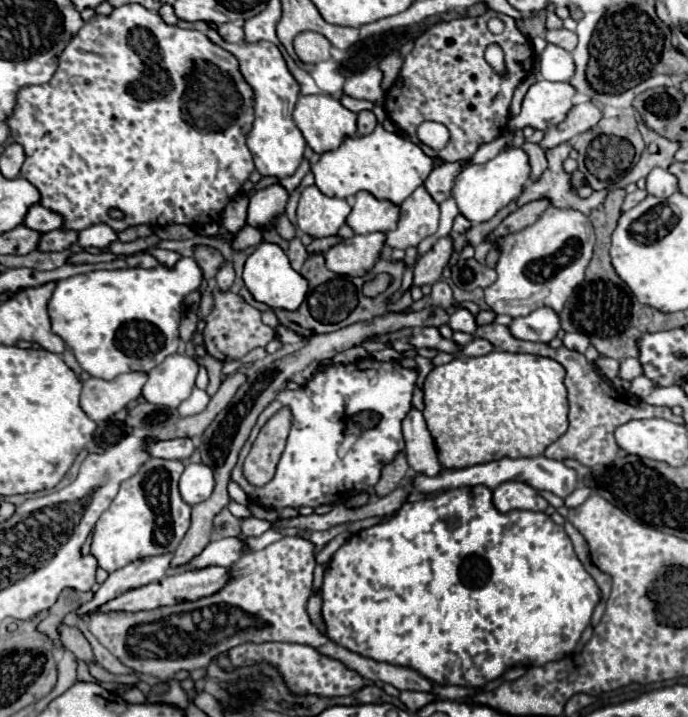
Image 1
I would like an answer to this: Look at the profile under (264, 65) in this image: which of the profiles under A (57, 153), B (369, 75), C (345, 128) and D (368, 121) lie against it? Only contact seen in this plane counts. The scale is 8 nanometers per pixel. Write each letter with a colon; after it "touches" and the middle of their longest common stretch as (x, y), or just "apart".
A: touches (248, 86)
B: apart
C: touches (298, 128)
D: apart

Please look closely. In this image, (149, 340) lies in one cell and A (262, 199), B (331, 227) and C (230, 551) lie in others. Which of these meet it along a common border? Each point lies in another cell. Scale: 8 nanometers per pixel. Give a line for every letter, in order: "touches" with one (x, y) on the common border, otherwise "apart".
A: apart
B: apart
C: apart

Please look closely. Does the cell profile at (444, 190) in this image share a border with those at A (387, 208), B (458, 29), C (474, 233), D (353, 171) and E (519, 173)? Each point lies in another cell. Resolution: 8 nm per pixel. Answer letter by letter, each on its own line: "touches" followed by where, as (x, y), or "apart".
A: apart
B: touches (455, 161)
C: apart
D: touches (428, 175)
E: touches (456, 179)

